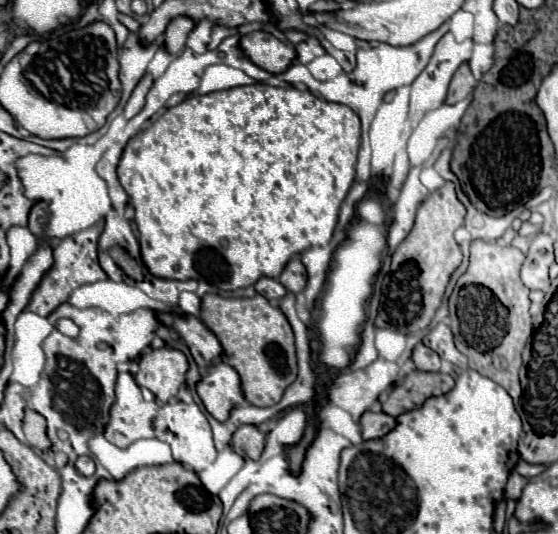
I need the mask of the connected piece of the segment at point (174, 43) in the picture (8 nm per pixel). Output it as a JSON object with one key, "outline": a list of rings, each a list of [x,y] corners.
{"outline":[[[176,17],[164,31],[164,49],[170,55],[178,55],[186,47],[186,37],[192,31],[194,21],[188,17]]]}

